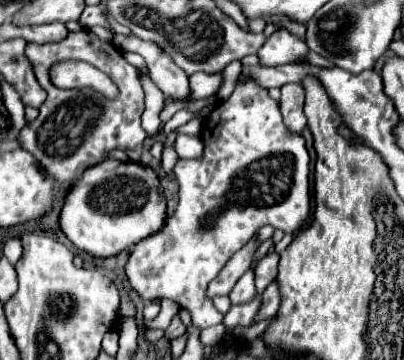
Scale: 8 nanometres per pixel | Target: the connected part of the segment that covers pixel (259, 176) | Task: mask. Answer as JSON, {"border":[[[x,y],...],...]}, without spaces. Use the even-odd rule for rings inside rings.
{"border":[[[252,78],[238,84],[228,100],[216,104],[202,124],[200,138],[204,142],[202,158],[178,158],[174,166],[174,174],[180,184],[180,202],[176,212],[168,218],[162,232],[134,246],[126,262],[126,278],[142,300],[174,300],[180,308],[186,308],[192,314],[194,326],[210,328],[220,324],[224,316],[206,298],[206,288],[208,282],[212,282],[212,278],[226,266],[230,256],[236,254],[263,226],[270,225],[286,234],[296,234],[310,218],[310,154],[304,138],[284,126],[278,102]],[[230,200],[234,200],[236,208],[230,208]]]}

